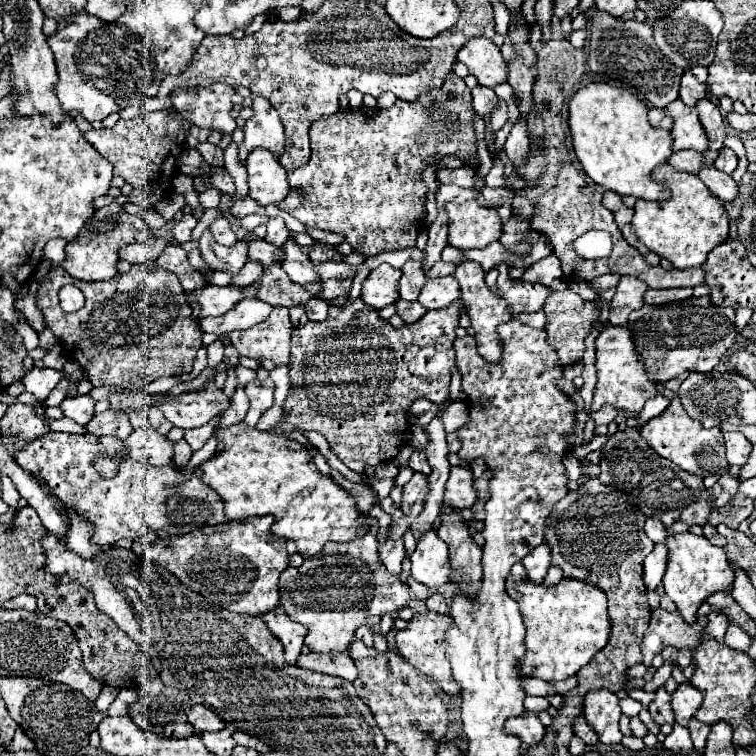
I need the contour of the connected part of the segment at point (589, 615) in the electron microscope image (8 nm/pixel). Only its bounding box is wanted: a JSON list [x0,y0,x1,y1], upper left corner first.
[507,563,607,681]

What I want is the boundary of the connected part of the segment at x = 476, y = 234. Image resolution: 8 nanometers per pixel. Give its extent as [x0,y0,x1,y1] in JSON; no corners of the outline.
[447,201,501,249]

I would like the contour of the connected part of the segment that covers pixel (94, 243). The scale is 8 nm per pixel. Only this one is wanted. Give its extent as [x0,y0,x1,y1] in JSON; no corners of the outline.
[60,203,153,281]

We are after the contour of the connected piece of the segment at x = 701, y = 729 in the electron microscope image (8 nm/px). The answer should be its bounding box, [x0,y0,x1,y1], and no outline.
[689,719,709,751]

